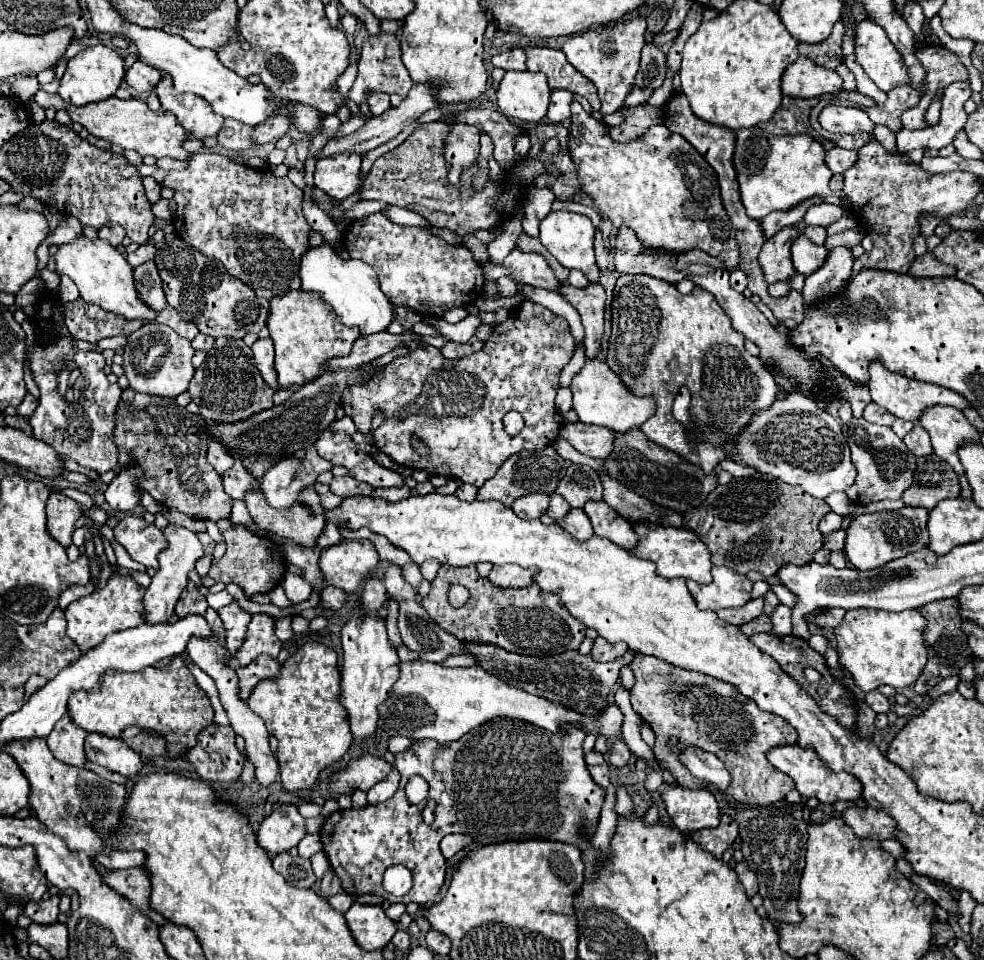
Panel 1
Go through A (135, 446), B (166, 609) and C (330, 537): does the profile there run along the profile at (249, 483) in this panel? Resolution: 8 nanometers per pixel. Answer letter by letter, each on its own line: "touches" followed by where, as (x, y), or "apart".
A: touches (224, 489)
B: apart
C: apart

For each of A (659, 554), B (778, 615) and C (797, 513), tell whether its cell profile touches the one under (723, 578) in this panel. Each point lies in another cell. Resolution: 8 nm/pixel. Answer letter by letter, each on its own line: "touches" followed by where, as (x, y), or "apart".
A: touches (703, 583)
B: apart
C: touches (730, 569)

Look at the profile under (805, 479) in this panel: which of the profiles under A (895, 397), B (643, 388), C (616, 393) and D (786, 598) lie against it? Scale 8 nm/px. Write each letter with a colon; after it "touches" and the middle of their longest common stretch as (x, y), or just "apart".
A: apart
B: touches (751, 422)
C: apart
D: apart

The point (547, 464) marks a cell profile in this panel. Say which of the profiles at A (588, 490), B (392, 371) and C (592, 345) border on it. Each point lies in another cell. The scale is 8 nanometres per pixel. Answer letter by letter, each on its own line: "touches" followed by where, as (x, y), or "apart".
A: touches (561, 478)
B: touches (509, 457)
C: apart

